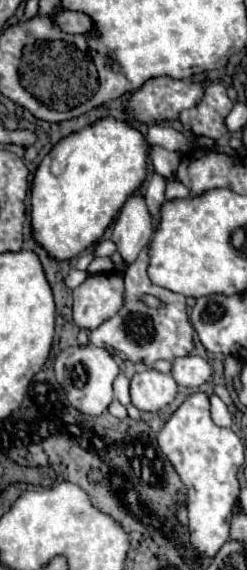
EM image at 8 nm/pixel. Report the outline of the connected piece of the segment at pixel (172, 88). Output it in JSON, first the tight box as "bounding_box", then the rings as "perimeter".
{"bounding_box":[127,76,203,122],"perimeter":[[[169,76],[153,78],[139,88],[127,102],[127,108],[141,122],[175,120],[181,110],[193,108],[203,98],[203,88],[191,80],[175,80]]]}

